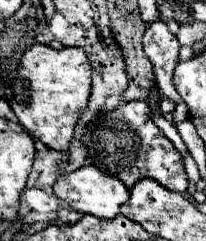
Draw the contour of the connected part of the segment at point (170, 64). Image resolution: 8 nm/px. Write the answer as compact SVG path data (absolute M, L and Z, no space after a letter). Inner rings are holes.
M157 20L149 24L149 28L143 34L143 52L153 64L155 72L155 82L159 86L159 92L175 102L181 102L179 92L173 86L173 70L177 66L177 54L179 54L181 44L177 38L169 32L167 24Z

